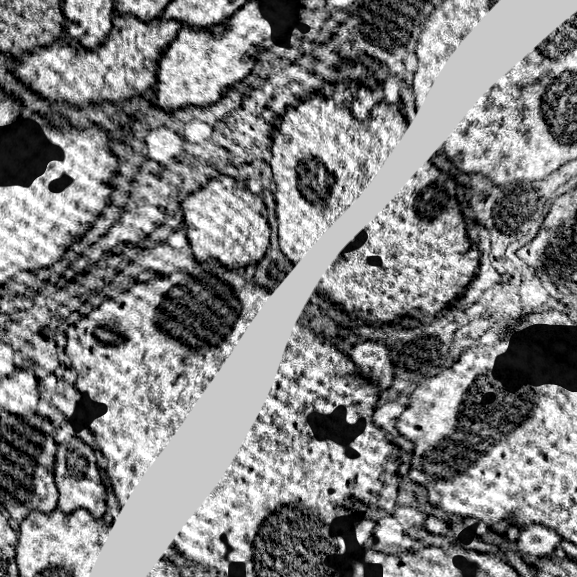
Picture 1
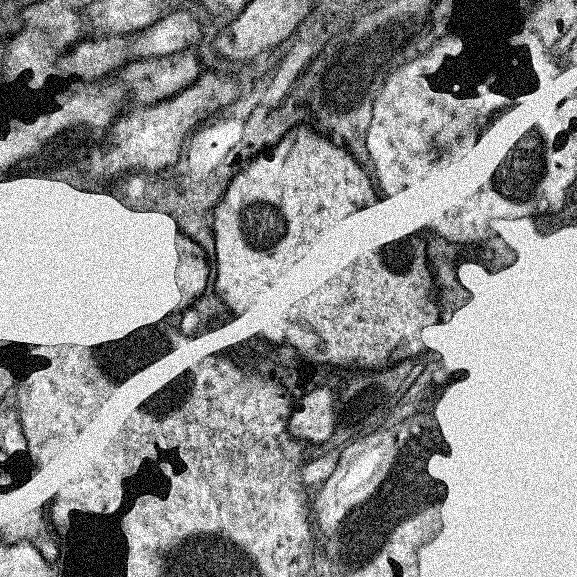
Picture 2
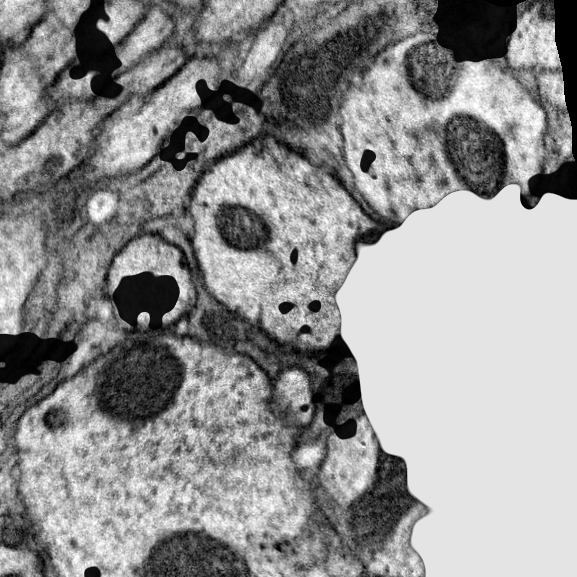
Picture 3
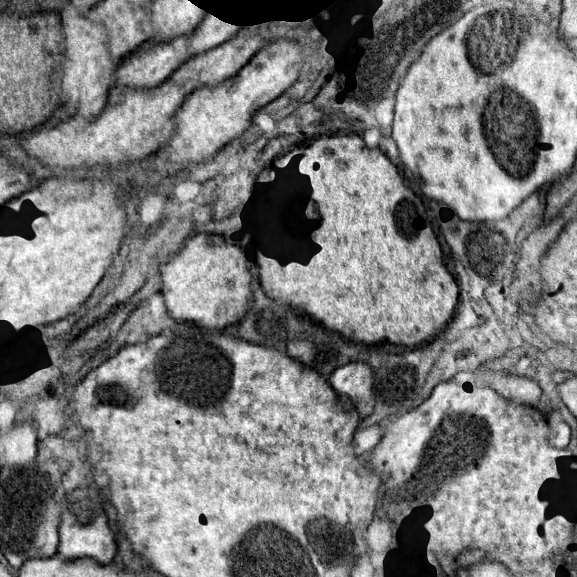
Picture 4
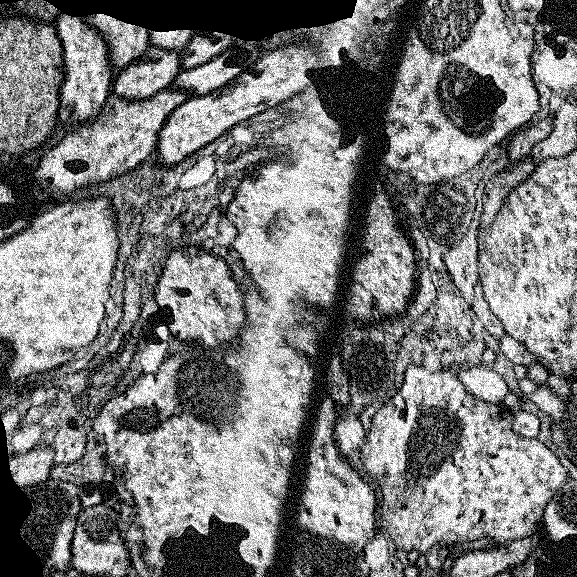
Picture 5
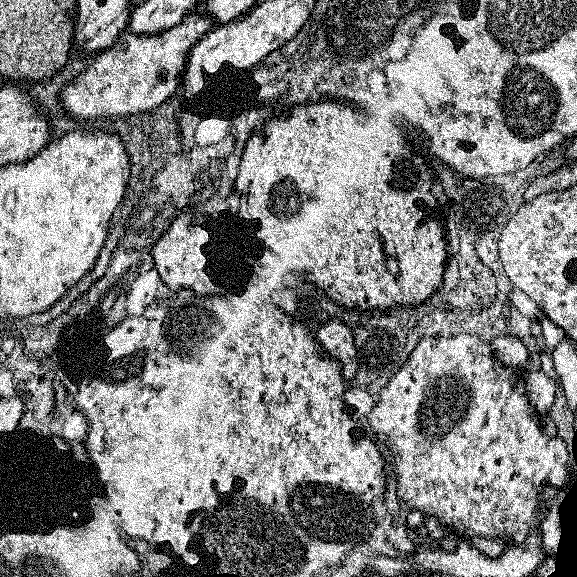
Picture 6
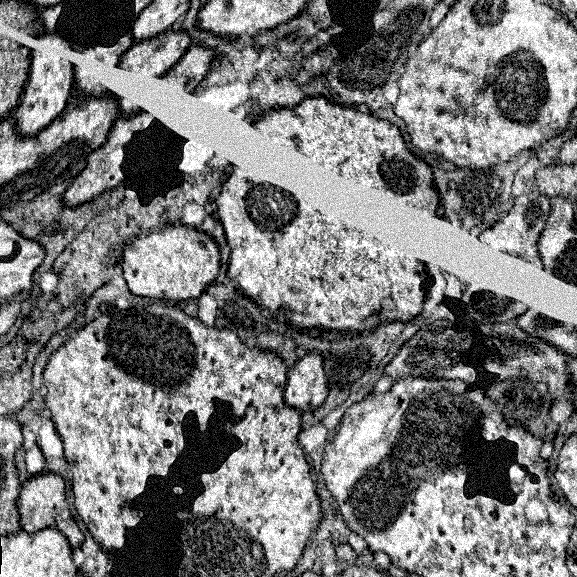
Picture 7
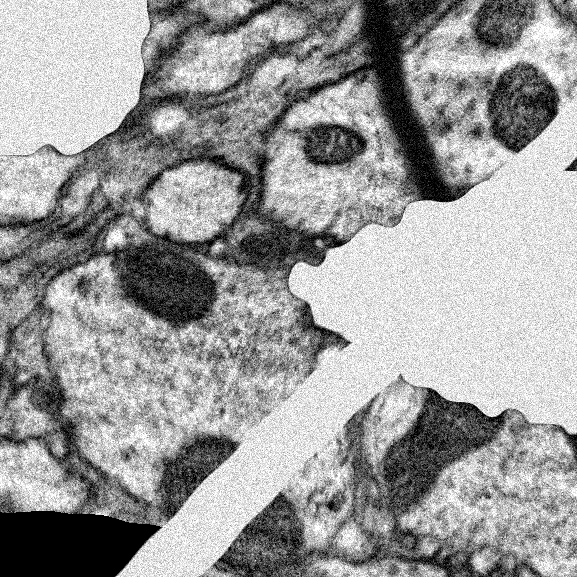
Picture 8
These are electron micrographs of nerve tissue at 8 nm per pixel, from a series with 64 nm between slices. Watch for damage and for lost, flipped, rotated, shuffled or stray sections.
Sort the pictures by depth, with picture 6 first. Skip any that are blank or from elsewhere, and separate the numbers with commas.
6, 5, 4, 1, 3, 8, 2, 7

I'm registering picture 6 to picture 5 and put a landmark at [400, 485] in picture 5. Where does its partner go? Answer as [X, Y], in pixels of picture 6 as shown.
[403, 449]

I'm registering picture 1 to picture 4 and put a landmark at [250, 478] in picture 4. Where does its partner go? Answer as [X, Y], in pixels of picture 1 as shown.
[274, 460]

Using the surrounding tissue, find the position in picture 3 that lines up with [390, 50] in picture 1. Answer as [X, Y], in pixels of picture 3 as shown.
[310, 119]

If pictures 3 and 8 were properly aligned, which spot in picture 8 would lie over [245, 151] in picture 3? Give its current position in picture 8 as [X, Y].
[344, 82]

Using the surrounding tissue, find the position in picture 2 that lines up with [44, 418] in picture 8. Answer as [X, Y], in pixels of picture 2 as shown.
[37, 520]

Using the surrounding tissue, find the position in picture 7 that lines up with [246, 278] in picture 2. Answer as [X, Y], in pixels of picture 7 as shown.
[261, 259]

